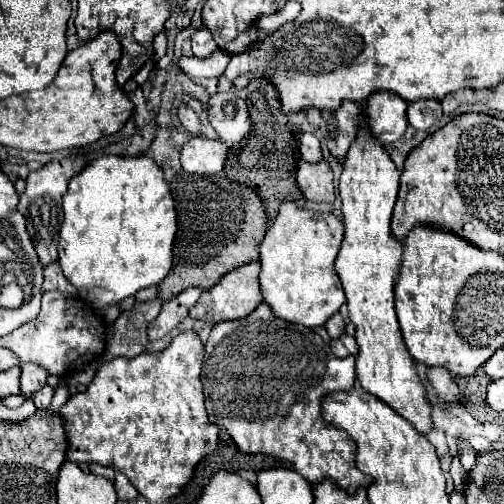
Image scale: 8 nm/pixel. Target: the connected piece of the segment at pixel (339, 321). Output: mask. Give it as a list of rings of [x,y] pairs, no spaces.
[[[334,313],[328,321],[326,321],[326,331],[328,331],[328,335],[334,339],[334,337],[338,337],[338,335],[342,335],[344,333],[344,319],[340,317],[340,313]]]

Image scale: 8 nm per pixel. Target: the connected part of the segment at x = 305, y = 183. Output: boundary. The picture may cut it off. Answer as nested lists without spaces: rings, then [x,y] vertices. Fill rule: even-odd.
[[[328,161],[318,163],[298,163],[298,187],[300,191],[316,203],[334,203],[334,183],[332,183],[332,169]]]

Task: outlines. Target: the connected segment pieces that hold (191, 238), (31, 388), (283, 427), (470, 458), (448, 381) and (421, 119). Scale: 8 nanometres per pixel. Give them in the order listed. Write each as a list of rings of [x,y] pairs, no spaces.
[[[184,171],[172,175],[170,189],[174,189],[178,211],[178,239],[174,241],[174,265],[160,283],[164,301],[188,287],[210,289],[228,271],[258,261],[268,215],[254,189],[228,179],[224,173],[190,175]]]
[[[22,365],[22,377],[20,377],[20,395],[24,399],[30,399],[34,393],[38,393],[46,385],[46,369],[38,369],[36,365]]]
[[[260,303],[248,317],[238,321],[216,323],[206,343],[206,355],[202,361],[202,383],[206,395],[206,411],[210,423],[222,425],[240,451],[266,453],[278,459],[286,459],[294,469],[312,485],[322,479],[334,479],[344,491],[356,493],[360,485],[368,487],[372,479],[360,473],[354,465],[356,441],[342,429],[332,427],[322,417],[322,401],[336,391],[354,389],[354,357],[344,359],[330,353],[330,345],[322,341],[318,333],[304,325],[288,323],[274,315],[270,305]]]
[[[458,441],[458,457],[460,457],[460,463],[464,467],[464,471],[472,471],[476,467],[476,455],[474,455],[474,449],[468,447],[464,441]]]
[[[428,369],[428,381],[432,383],[432,387],[436,389],[436,393],[442,399],[446,399],[450,403],[458,403],[460,401],[460,389],[452,381],[452,375],[446,373],[446,369]]]
[[[414,101],[408,105],[408,123],[414,129],[428,129],[442,117],[440,101]]]

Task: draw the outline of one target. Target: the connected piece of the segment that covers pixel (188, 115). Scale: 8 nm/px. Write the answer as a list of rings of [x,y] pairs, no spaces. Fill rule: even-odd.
[[[180,103],[176,107],[176,113],[178,113],[178,119],[180,119],[180,123],[182,123],[182,127],[186,131],[190,131],[192,135],[200,133],[200,119],[198,119],[198,115],[186,103]]]

